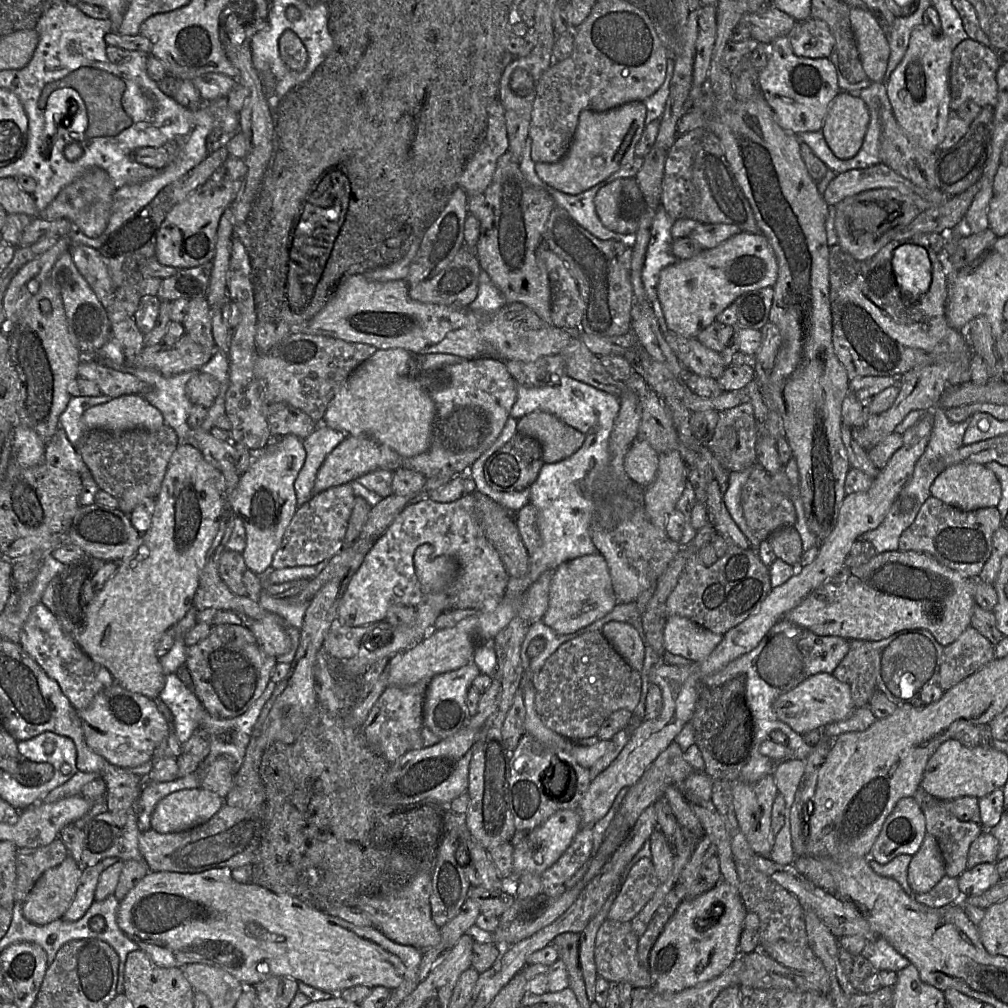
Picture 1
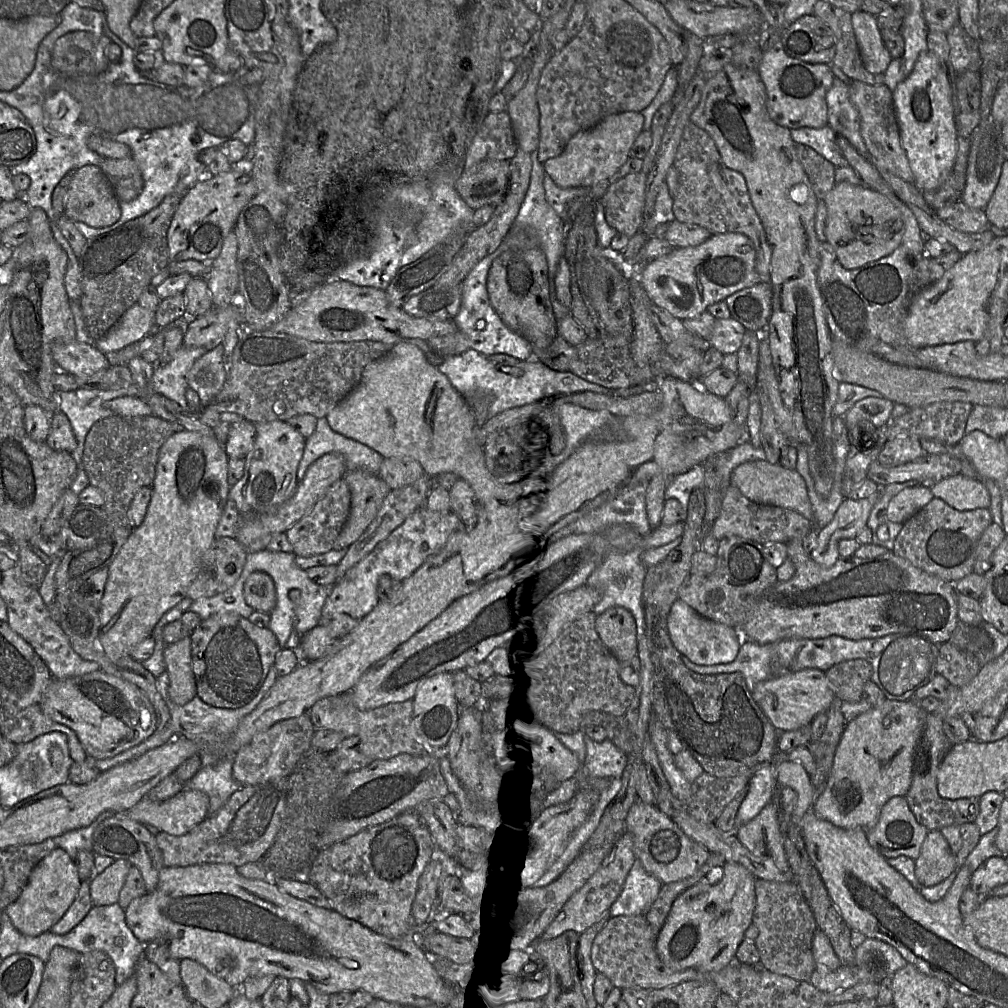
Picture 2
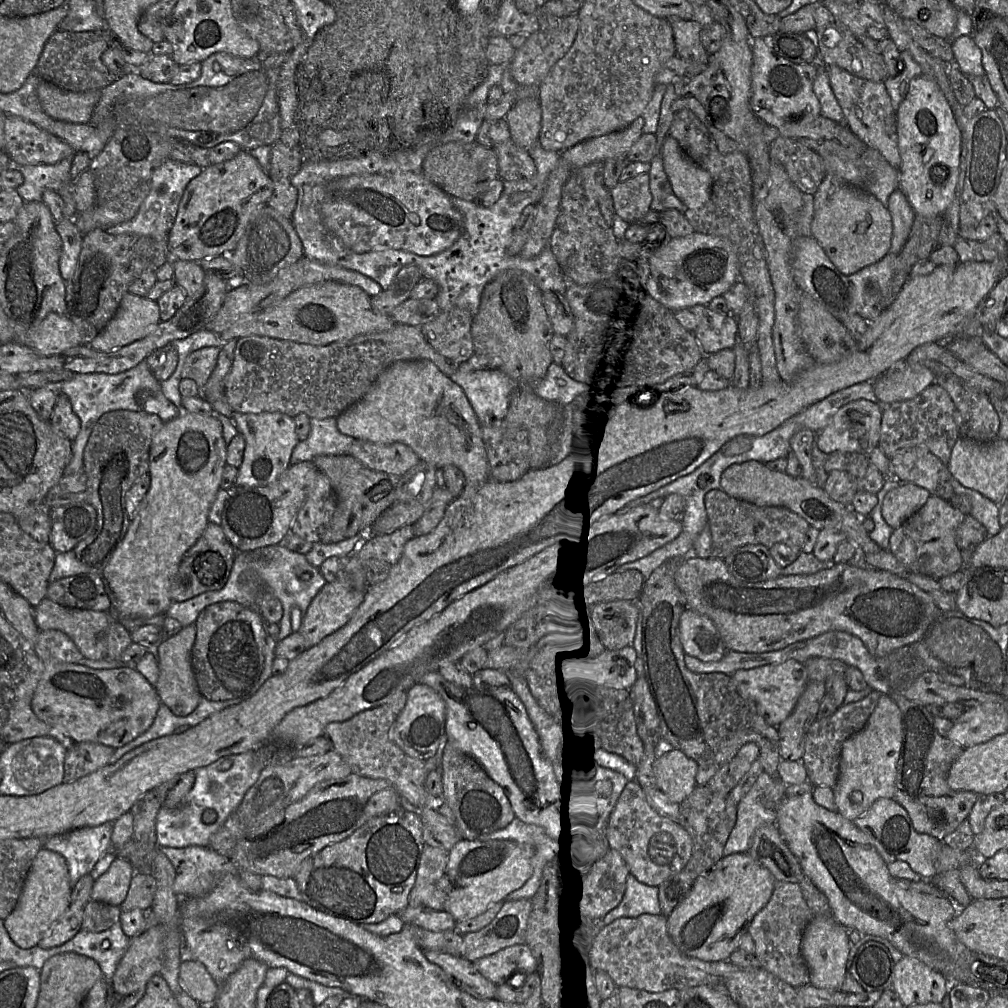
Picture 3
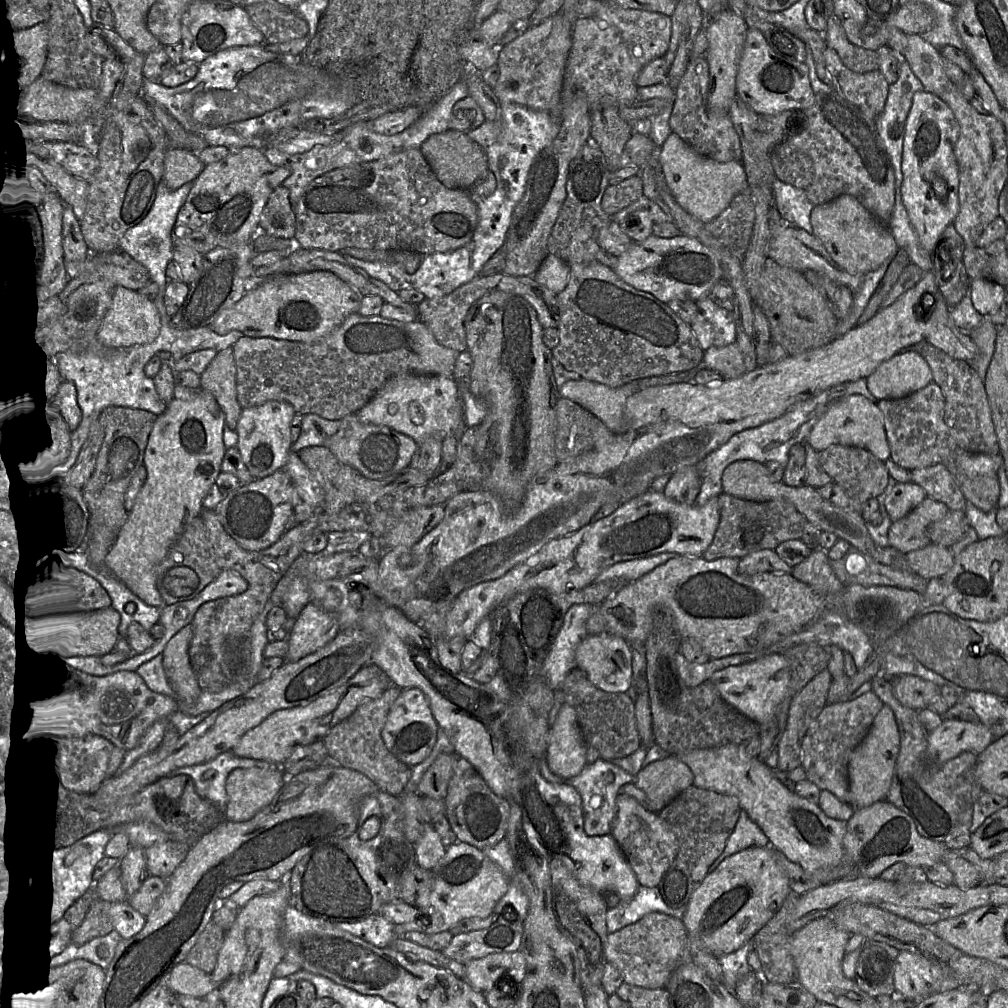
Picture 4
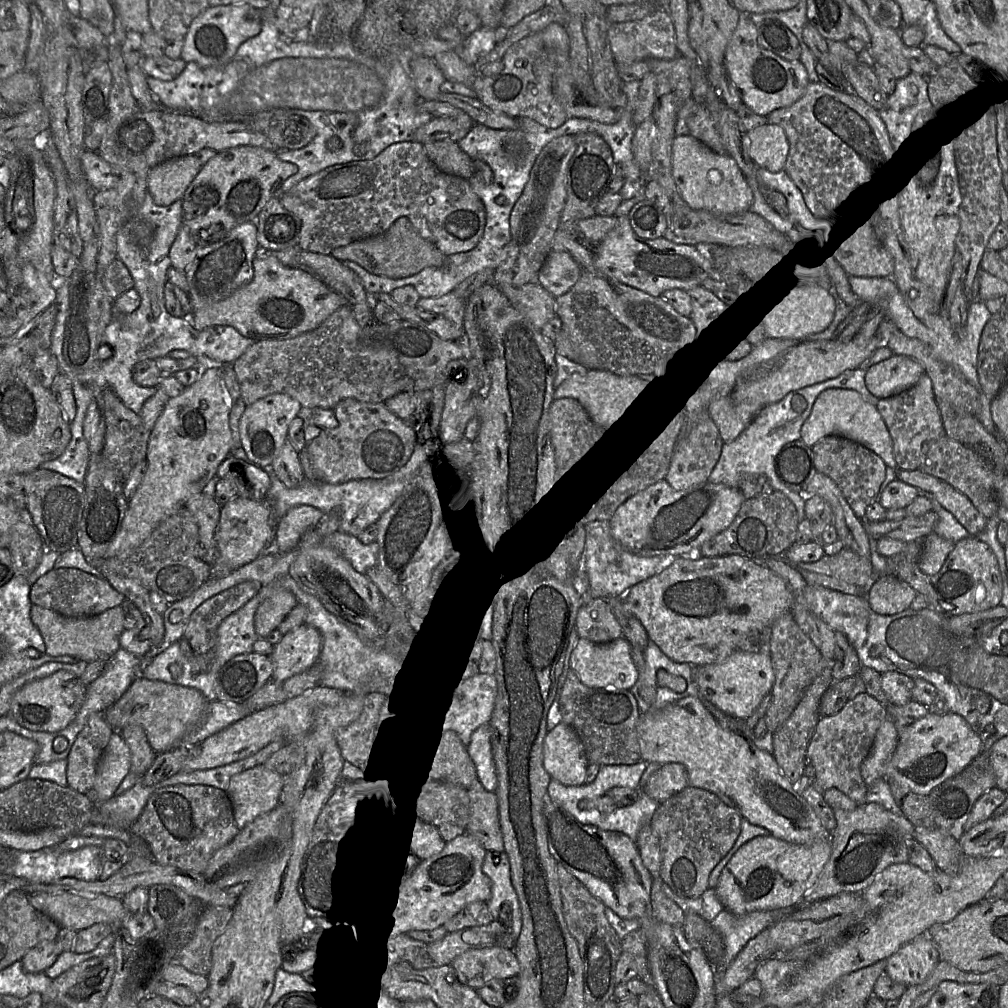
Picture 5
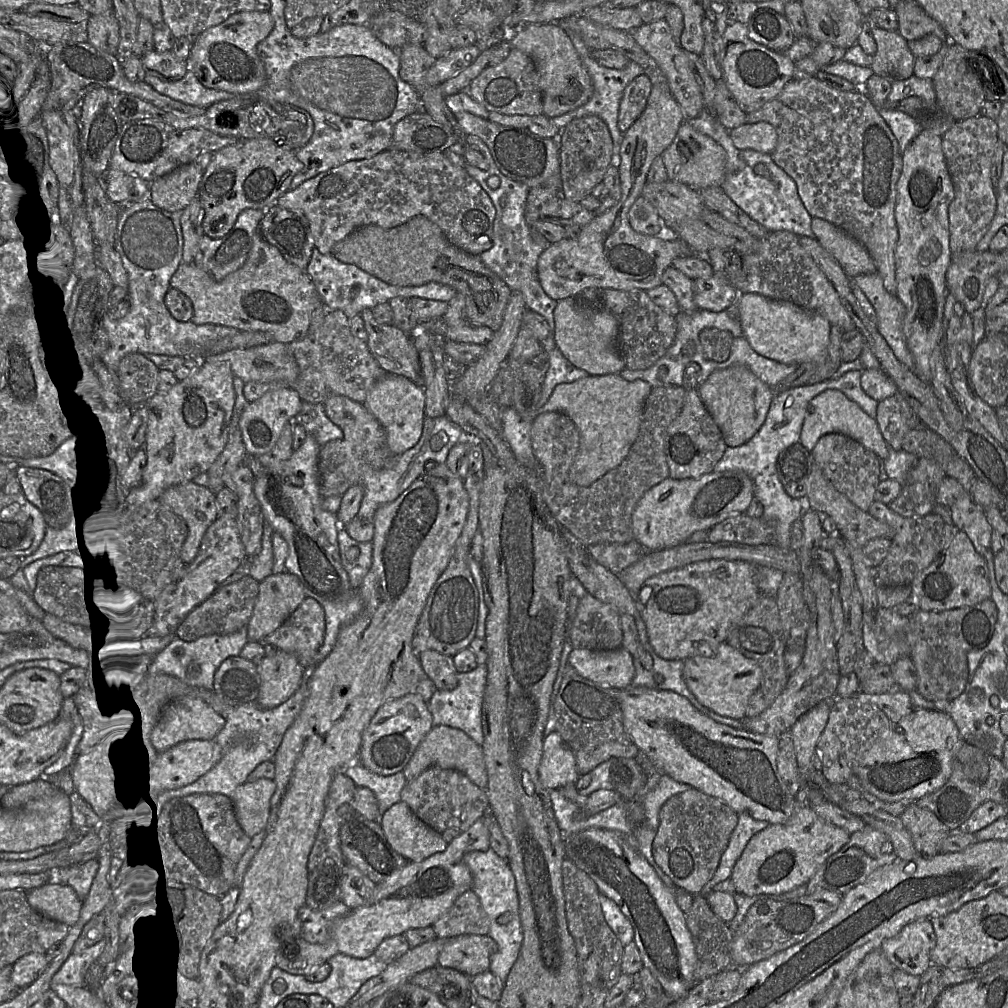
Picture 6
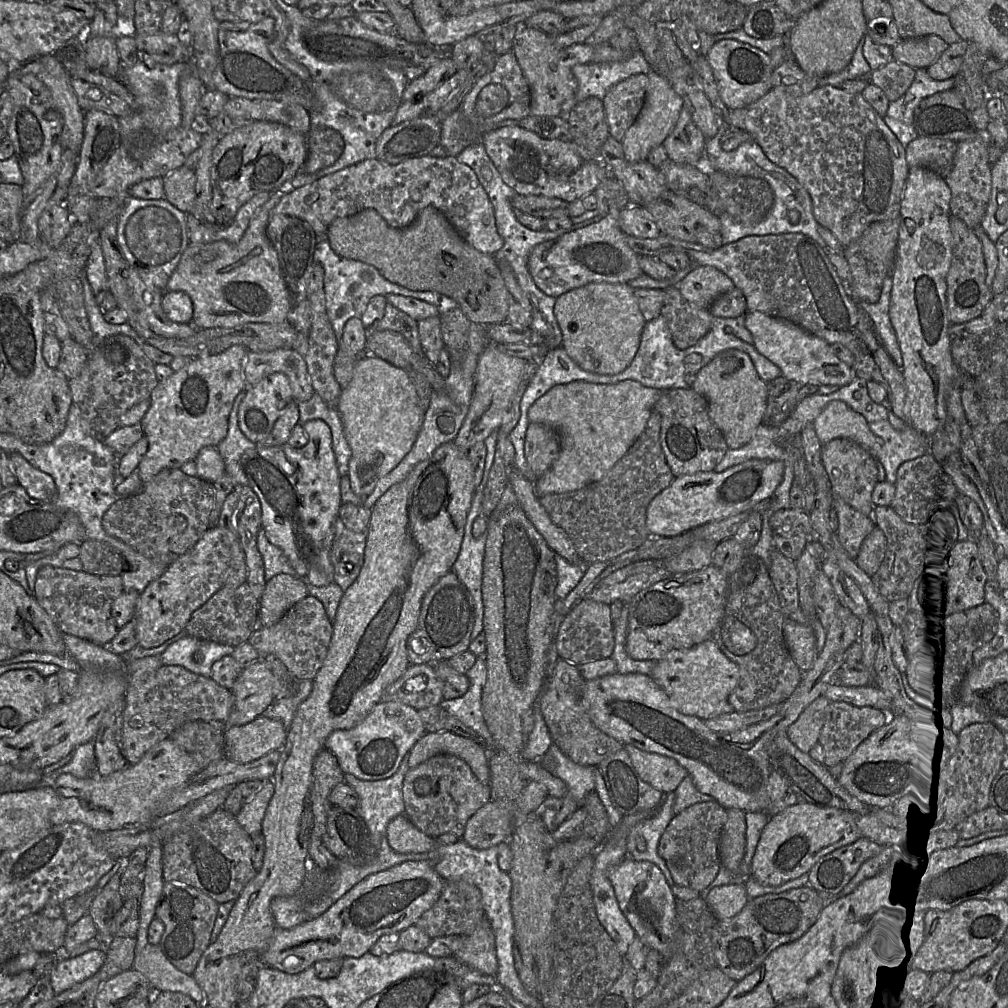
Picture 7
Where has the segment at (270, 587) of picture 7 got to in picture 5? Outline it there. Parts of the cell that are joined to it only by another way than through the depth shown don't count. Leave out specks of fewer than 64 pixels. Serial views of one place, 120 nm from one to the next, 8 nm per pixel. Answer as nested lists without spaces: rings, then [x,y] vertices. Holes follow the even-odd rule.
[[[285,589],[278,590],[266,598],[259,605],[254,616],[254,628],[257,636],[265,638],[276,630],[297,605],[295,595]]]

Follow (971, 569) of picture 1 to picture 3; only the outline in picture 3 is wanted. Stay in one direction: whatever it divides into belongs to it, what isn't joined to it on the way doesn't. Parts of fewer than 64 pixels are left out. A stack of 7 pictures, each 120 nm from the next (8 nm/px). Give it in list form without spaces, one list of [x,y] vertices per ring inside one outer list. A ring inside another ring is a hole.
[[[931,495],[925,505],[896,528],[890,537],[890,552],[906,567],[910,568],[921,557],[930,559],[931,577],[942,577],[959,571],[964,566],[961,550],[956,544],[956,530],[966,514],[955,508],[949,501]]]

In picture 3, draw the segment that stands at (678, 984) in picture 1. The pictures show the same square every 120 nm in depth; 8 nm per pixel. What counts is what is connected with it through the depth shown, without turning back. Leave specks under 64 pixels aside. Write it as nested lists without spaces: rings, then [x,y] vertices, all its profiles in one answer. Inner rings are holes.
[[[748,852],[723,856],[706,873],[694,882],[688,896],[668,916],[668,933],[679,950],[704,961],[727,961],[740,946],[742,936],[748,931],[755,915],[770,900],[776,878]]]

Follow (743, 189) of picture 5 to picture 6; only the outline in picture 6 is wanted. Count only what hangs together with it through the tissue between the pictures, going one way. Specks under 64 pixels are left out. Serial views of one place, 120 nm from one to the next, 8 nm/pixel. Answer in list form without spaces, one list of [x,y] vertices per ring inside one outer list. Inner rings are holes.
[[[686,120],[680,126],[674,140],[662,154],[669,180],[700,191],[707,187],[721,186],[726,176],[727,154],[711,137],[694,129]]]

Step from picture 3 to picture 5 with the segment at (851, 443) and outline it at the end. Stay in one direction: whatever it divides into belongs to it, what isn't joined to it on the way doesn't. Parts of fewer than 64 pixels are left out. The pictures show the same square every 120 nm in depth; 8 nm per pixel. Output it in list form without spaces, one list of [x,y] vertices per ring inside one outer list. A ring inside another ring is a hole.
[[[829,389],[819,395],[808,419],[801,428],[801,440],[812,449],[822,438],[842,436],[855,441],[877,454],[891,468],[897,468],[893,456],[893,443],[888,429],[875,406],[865,402],[853,390]]]

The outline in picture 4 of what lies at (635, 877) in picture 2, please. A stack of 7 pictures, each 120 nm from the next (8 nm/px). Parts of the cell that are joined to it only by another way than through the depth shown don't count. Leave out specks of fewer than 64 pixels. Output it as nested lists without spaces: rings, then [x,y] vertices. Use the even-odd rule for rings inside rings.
[[[639,886],[637,893],[628,901],[610,908],[606,914],[606,925],[609,933],[633,924],[650,912],[660,912],[682,920],[686,906],[671,908],[663,900],[659,887]]]

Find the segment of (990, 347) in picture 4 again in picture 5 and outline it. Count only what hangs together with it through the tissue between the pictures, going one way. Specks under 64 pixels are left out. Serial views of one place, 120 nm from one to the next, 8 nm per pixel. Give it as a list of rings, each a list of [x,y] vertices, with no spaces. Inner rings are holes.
[[[849,276],[852,292],[860,301],[872,303],[874,307],[882,309],[895,326],[905,336],[917,339],[926,344],[933,355],[943,363],[959,371],[964,378],[980,391],[977,375],[977,356],[981,333],[991,317],[983,300],[978,298],[977,276],[972,286],[972,299],[968,306],[967,322],[961,329],[954,328],[949,318],[938,313],[929,317],[917,317],[908,306],[892,277],[855,277]]]

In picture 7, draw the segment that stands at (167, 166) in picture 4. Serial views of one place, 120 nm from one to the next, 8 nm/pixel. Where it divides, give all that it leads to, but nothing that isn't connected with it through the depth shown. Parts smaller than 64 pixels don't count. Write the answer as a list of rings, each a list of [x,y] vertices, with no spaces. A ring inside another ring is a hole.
[[[182,166],[163,177],[164,198],[187,214],[195,203],[195,184],[195,172]]]

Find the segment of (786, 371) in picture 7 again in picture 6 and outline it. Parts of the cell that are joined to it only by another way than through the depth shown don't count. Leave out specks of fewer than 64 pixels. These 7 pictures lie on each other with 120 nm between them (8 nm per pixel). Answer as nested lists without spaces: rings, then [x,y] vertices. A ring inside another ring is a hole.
[[[755,293],[739,295],[735,306],[744,337],[761,356],[784,364],[800,365],[820,360],[826,355],[832,325],[821,314],[789,301]]]

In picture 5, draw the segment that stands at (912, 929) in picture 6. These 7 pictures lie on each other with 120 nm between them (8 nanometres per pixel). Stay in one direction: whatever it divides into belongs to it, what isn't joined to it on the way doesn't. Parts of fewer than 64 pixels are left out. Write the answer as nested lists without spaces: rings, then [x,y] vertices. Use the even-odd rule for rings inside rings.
[[[927,934],[914,937],[886,958],[885,971],[892,980],[907,987],[927,979],[941,955]]]

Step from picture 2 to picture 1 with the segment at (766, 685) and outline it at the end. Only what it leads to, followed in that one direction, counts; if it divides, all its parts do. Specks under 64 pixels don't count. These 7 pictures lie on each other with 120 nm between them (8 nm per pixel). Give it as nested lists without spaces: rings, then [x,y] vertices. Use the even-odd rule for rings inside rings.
[[[817,673],[808,677],[792,690],[780,695],[773,703],[778,719],[802,736],[848,718],[855,708],[849,687],[828,673]]]

